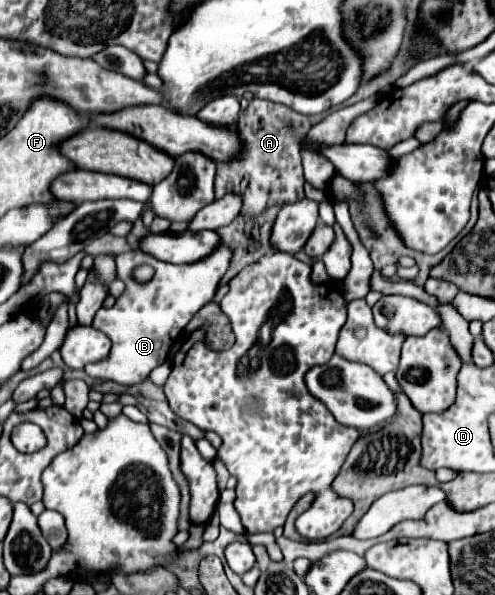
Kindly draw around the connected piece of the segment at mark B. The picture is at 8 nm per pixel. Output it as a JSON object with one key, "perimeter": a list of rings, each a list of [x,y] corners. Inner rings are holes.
{"perimeter":[[[225,245],[203,261],[191,265],[171,265],[141,251],[117,255],[117,275],[125,283],[125,291],[111,309],[99,309],[93,319],[93,327],[105,333],[113,341],[113,347],[105,361],[87,365],[85,373],[93,379],[121,385],[143,383],[149,373],[167,359],[169,347],[177,341],[191,317],[213,299],[217,283],[227,271],[229,261],[231,251]],[[139,265],[151,265],[155,269],[155,275],[147,283],[139,283],[133,277],[135,267]]]}

